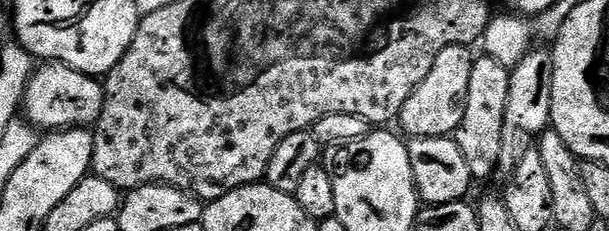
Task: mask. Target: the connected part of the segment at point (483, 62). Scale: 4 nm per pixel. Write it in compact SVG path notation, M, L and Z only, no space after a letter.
M481 54L479 57L473 58L472 68L470 69L470 89L466 89L466 113L462 113L462 125L458 125L454 136L458 149L462 149L462 158L466 161L466 169L470 169L473 180L488 179L492 174L497 174L500 162L498 156L502 153L502 121L506 121L506 101L510 97L510 77L511 70L506 65L502 65L502 61L494 61L494 57L486 54Z

